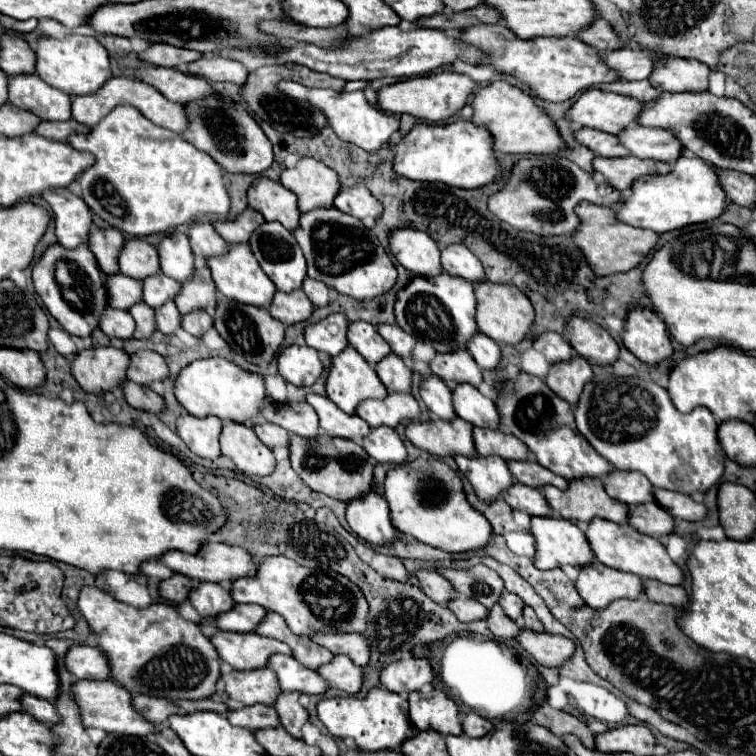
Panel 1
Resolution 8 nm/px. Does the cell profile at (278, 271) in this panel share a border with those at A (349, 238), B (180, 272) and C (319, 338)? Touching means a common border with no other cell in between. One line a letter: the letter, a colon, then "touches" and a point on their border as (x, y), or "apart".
A: touches (302, 252)
B: apart
C: apart

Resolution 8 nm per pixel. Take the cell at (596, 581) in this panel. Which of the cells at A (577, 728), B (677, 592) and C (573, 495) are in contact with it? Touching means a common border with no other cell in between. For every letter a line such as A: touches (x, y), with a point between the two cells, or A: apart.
A: apart
B: touches (642, 587)
C: apart

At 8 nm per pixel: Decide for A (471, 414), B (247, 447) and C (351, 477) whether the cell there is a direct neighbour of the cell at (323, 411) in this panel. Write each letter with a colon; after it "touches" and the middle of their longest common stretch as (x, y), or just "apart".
A: apart
B: apart
C: touches (340, 436)

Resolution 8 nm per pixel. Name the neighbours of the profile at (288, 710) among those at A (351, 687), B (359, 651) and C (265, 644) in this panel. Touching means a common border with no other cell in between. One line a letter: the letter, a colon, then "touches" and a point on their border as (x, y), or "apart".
A: apart
B: apart
C: apart

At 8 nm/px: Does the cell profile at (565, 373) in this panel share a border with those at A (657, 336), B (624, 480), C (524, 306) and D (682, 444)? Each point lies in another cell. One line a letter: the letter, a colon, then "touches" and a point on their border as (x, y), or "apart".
A: apart
B: apart
C: apart
D: touches (582, 389)

